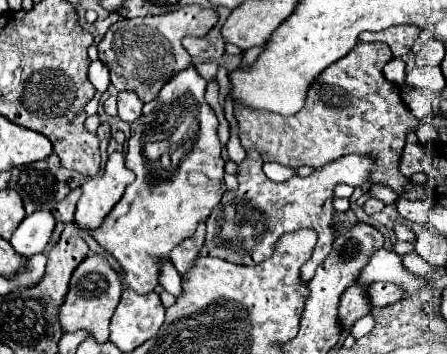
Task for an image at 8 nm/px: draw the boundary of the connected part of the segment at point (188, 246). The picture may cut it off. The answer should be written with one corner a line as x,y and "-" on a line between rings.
200,221
196,233
192,237
184,239
180,245
176,245
176,249
172,249
170,259
172,259
174,267
180,271
180,275
184,275
192,267
192,261
198,257
198,251
200,251
200,247
204,243
204,231
206,231
204,221

